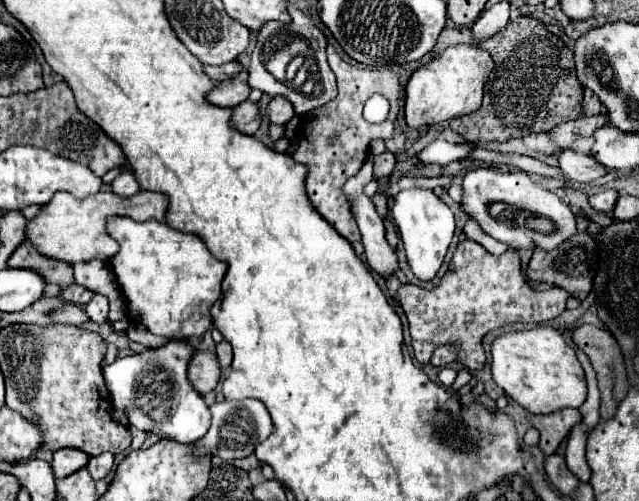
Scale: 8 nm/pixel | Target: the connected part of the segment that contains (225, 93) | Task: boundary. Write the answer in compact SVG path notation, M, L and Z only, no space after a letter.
M242 71L234 79L218 83L216 89L210 91L208 99L210 99L210 103L214 103L218 107L236 107L238 103L248 99L250 91L252 89L248 85L248 75L246 75L246 71Z

